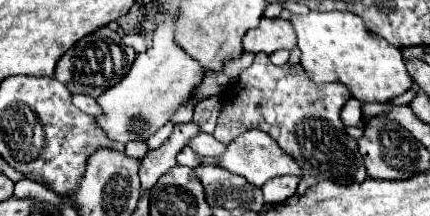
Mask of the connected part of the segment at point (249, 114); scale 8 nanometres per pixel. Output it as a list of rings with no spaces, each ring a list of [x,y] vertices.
[[[257,53],[253,65],[239,75],[235,85],[223,97],[223,109],[213,137],[227,145],[233,137],[243,133],[243,129],[269,133],[303,171],[297,191],[299,195],[323,179],[337,185],[361,183],[367,179],[363,155],[359,153],[357,141],[347,135],[341,121],[341,109],[351,97],[351,91],[341,83],[315,83],[307,77],[301,65],[285,63],[277,67],[269,61],[269,55]]]

